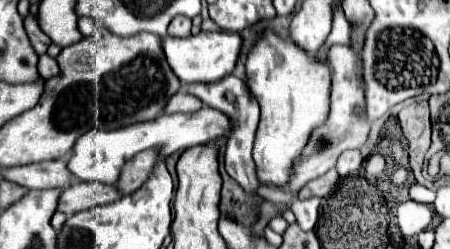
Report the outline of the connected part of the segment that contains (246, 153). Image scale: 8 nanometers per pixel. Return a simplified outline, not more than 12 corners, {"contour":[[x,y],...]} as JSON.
{"contour":[[236,76],[182,84],[232,124],[226,172],[246,190],[260,182],[252,144],[260,108]]}

